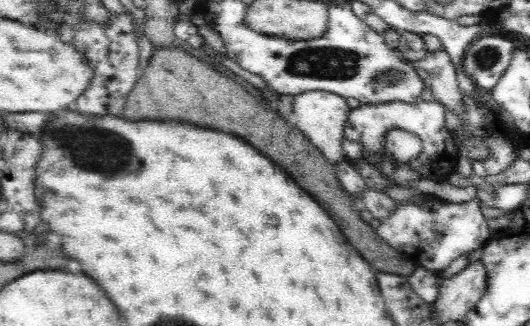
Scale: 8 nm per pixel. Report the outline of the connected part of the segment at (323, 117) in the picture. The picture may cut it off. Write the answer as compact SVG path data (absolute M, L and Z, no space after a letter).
M308 90L293 96L292 109L297 129L304 133L332 165L336 166L346 160L340 143L344 138L344 122L350 108L343 97L327 91Z

